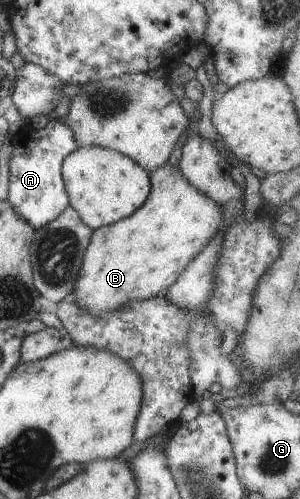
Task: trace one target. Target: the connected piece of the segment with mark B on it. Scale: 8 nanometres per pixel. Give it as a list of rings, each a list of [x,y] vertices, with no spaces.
[[[167,162],[154,167],[149,173],[151,189],[143,205],[127,217],[92,230],[89,245],[85,248],[72,293],[81,312],[100,316],[118,311],[129,300],[146,300],[166,291],[181,275],[185,266],[197,255],[222,227],[222,207],[200,192],[186,180],[179,168]]]

